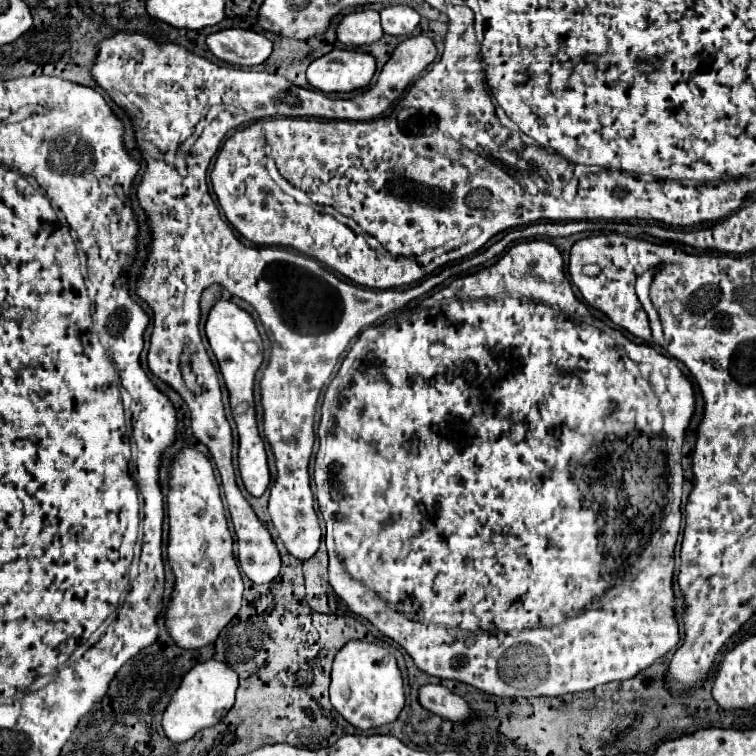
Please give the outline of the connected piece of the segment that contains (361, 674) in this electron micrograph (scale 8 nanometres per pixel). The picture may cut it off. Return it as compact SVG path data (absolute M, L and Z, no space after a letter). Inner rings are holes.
M346 643L334 659L330 701L348 723L362 731L396 721L404 707L404 681L396 665L396 657L386 647L374 643Z

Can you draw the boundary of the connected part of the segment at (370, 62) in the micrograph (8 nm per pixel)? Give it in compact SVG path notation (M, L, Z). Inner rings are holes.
M334 49L308 67L308 83L322 93L348 93L370 83L376 61L358 49Z

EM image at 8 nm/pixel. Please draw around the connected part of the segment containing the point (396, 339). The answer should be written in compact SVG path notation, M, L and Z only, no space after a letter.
M524 241L524 243L518 243L518 245L510 247L496 265L486 267L486 269L476 271L476 273L466 275L466 277L458 277L446 289L438 291L436 295L428 297L426 301L420 301L418 305L408 307L408 309L400 311L398 315L388 317L384 323L380 323L380 329L376 329L376 327L364 329L360 333L358 341L352 345L346 359L342 361L342 367L340 367L338 375L328 385L328 391L324 395L324 401L322 401L322 417L320 417L320 425L318 425L320 449L318 449L318 455L316 455L314 481L316 481L316 499L318 499L318 505L320 505L320 513L324 517L324 523L326 523L325 543L329 557L328 581L332 585L334 593L342 601L346 601L346 605L348 605L348 609L352 613L368 619L382 635L394 639L400 647L408 649L414 663L422 671L426 671L428 675L442 677L442 679L456 679L456 681L468 683L468 685L472 685L472 687L476 687L476 689L480 689L484 693L496 695L496 697L540 697L540 695L560 697L560 695L566 695L566 693L588 691L588 689L594 689L594 687L610 683L610 681L624 681L624 679L634 677L642 669L650 667L658 657L662 657L670 649L674 649L678 639L680 639L678 623L674 619L674 607L672 607L674 605L672 573L674 573L674 545L676 545L676 537L678 537L680 521L682 521L680 499L682 499L684 475L682 475L680 457L682 457L682 443L684 443L688 423L690 423L690 419L692 419L692 415L696 411L696 391L694 391L692 381L668 357L658 353L654 347L642 345L642 343L632 343L620 331L618 331L620 345L616 345L616 341L612 341L612 337L608 337L610 327L604 321L596 319L590 311L588 311L588 317L572 317L572 313L574 315L586 315L586 305L580 303L576 299L574 291L572 291L572 285L570 285L566 273L564 273L562 253L548 241Z

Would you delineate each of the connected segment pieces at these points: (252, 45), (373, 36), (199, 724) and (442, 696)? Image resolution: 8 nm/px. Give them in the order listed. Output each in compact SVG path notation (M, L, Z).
M222 29L208 35L208 49L222 61L238 67L252 67L264 63L272 53L272 41L264 33L252 29Z
M366 9L344 15L338 23L336 35L346 47L364 47L376 43L384 35L378 11Z
M210 659L210 661L194 665L192 671L184 675L184 681L176 689L176 693L172 695L164 711L162 727L166 737L174 743L184 743L192 739L198 731L220 723L234 705L236 689L238 689L238 675L224 663Z
M424 685L420 687L420 705L444 719L450 719L454 723L466 723L470 721L470 707L468 703L448 691L442 685Z

